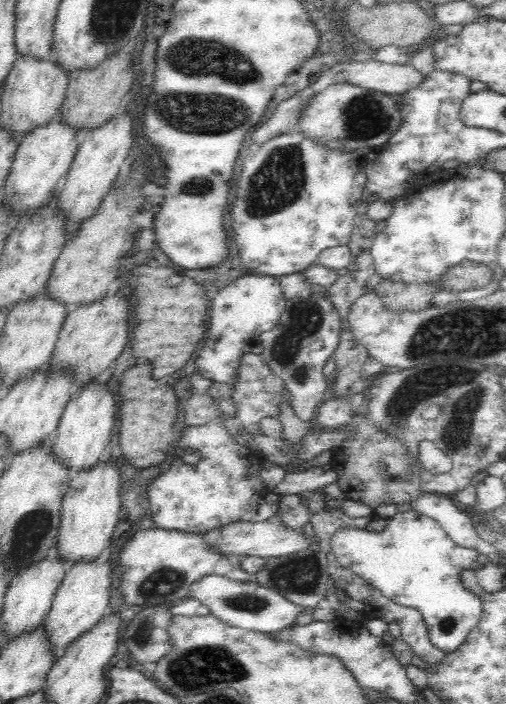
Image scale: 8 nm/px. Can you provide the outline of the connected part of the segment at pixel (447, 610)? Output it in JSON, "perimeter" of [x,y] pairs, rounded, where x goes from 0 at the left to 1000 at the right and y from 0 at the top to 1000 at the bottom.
{"perimeter":[[[818,723],[787,726],[765,737],[763,747],[751,756],[692,749],[672,751],[652,764],[650,777],[676,807],[715,820],[775,855],[820,864],[834,874],[854,918],[883,930],[901,926],[917,915],[925,899],[947,885],[955,869],[951,852],[909,827],[909,814],[929,807],[943,795],[945,786],[905,776],[854,736],[826,730]]]}

